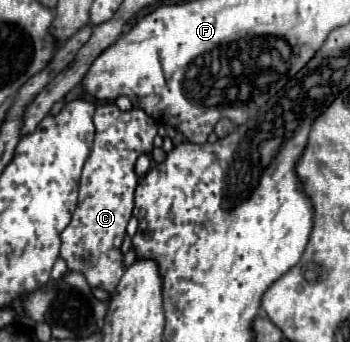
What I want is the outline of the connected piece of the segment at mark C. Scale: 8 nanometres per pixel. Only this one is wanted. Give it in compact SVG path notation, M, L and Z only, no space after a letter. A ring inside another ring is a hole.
M102 104L94 114L96 138L90 158L84 164L80 180L78 208L72 214L70 224L60 234L62 252L68 268L82 272L90 286L114 292L120 276L124 274L124 254L120 250L128 220L134 208L134 190L138 186L138 176L134 164L140 154L152 152L152 140L156 136L156 122L140 108L122 112L116 104Z

